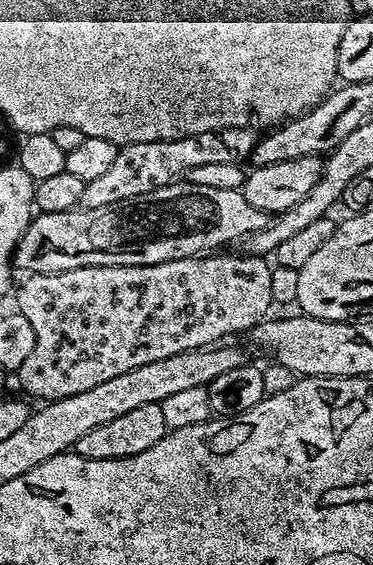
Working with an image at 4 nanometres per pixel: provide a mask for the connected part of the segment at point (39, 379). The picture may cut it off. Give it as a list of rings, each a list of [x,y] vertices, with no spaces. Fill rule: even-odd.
[[[203,254],[200,256],[189,256],[188,258],[176,258],[172,262],[160,262],[159,264],[149,264],[148,266],[88,266],[87,268],[77,268],[76,270],[64,270],[63,272],[36,272],[25,277],[26,281],[22,285],[17,285],[16,296],[18,292],[18,304],[16,304],[17,311],[24,314],[24,318],[28,318],[28,322],[32,322],[32,330],[36,330],[36,346],[32,346],[32,354],[28,354],[27,360],[24,362],[24,366],[20,366],[16,373],[16,379],[18,384],[27,392],[25,395],[39,396],[42,402],[49,402],[53,400],[60,400],[68,398],[70,395],[81,394],[86,390],[91,390],[94,386],[99,386],[102,382],[107,382],[110,378],[116,378],[117,375],[127,374],[128,371],[136,370],[137,367],[146,366],[150,362],[158,362],[161,359],[169,358],[174,354],[182,354],[184,351],[196,351],[198,349],[204,349],[207,346],[217,345],[219,342],[225,341],[225,336],[234,336],[237,332],[242,334],[249,333],[251,328],[261,324],[263,320],[267,319],[271,315],[270,308],[274,304],[272,298],[272,268],[269,263],[261,256],[255,256],[253,254],[241,254],[242,256],[218,256],[222,254]]]

